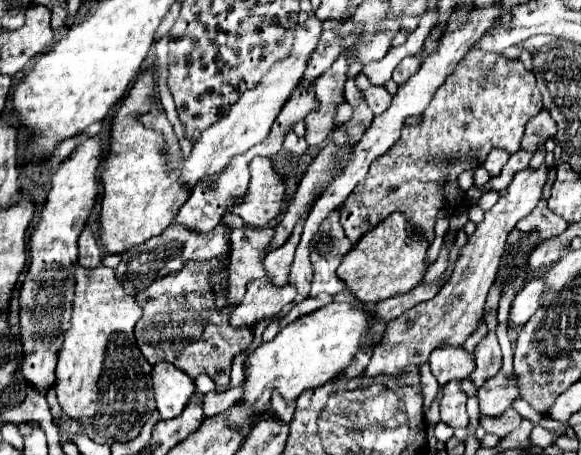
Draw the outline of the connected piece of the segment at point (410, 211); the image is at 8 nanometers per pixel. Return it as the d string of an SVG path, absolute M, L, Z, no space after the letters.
M479 48L471 49L460 60L452 76L436 90L430 106L424 110L424 122L418 126L404 126L400 140L390 148L388 154L376 158L370 166L368 176L358 184L356 192L344 202L340 224L352 244L356 244L366 232L378 226L384 218L394 212L408 216L408 222L414 226L414 232L424 234L426 242L434 240L436 214L442 208L464 208L468 198L466 192L458 186L458 176L464 170L480 168L492 148L502 148L508 154L520 150L520 140L524 134L526 122L542 110L542 96L536 86L536 78L530 70L522 66L520 60L508 60L503 55L486 52Z

